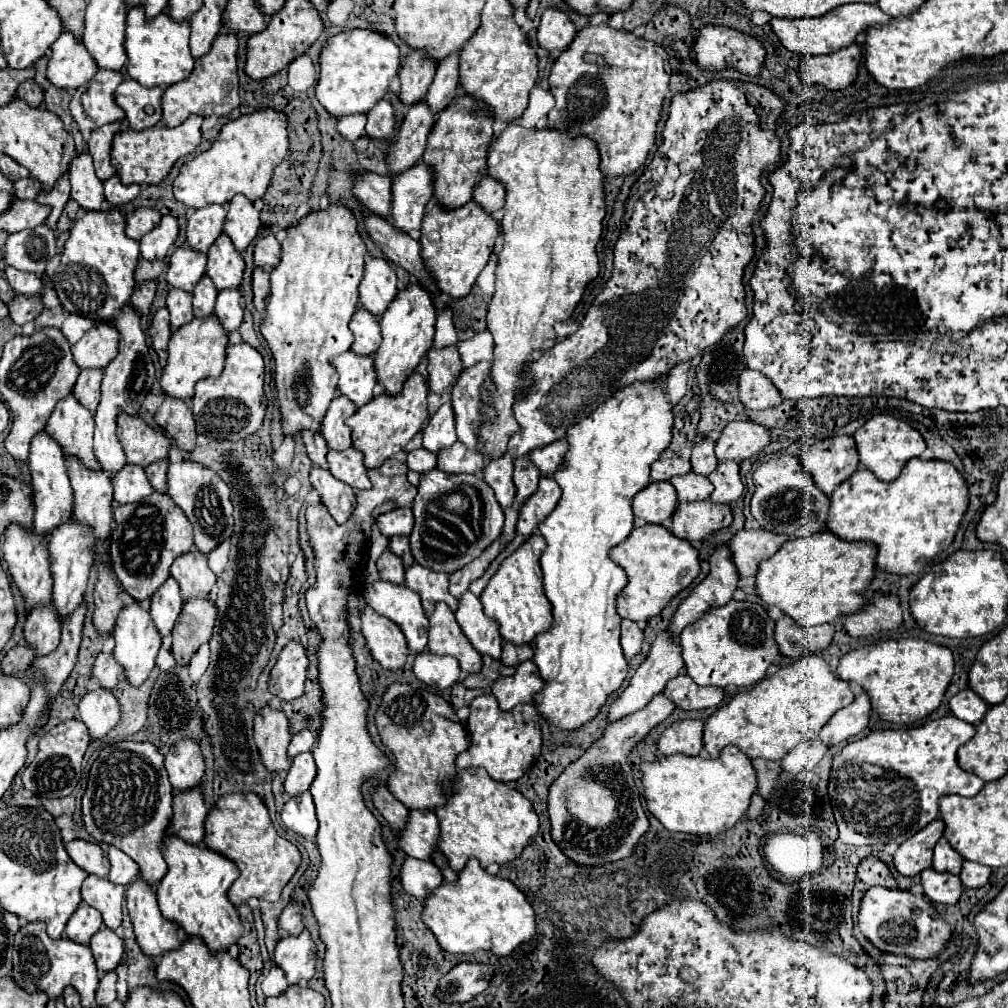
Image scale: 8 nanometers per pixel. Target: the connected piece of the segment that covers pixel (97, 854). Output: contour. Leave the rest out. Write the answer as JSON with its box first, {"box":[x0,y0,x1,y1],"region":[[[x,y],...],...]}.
{"box":[65,840,109,878],"region":[[[73,840],[65,844],[67,854],[71,856],[71,860],[85,868],[87,874],[95,874],[99,878],[105,878],[109,874],[109,858],[107,852],[101,850],[99,844],[91,844],[85,840]]]}

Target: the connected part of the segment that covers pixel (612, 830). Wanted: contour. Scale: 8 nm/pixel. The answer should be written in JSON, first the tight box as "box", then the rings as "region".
{"box":[551,694,675,866],"region":[[[663,694],[653,696],[643,710],[611,722],[605,730],[605,736],[597,740],[579,760],[569,764],[563,774],[551,784],[551,836],[555,844],[565,850],[565,856],[575,860],[577,864],[601,866],[627,858],[633,852],[637,840],[647,832],[649,820],[641,808],[639,790],[635,788],[633,770],[627,754],[673,710],[675,704],[669,698],[665,698]]]}

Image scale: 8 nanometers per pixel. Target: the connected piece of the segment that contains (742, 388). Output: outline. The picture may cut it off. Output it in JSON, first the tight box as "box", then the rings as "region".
{"box":[739,368,783,408],"region":[[[745,368],[739,376],[739,400],[745,408],[771,408],[783,402],[779,390],[775,390],[773,382],[765,378],[761,372]]]}

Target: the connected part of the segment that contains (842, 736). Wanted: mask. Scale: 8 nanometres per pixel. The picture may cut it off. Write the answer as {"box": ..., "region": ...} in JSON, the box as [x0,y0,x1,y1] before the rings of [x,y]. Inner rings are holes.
{"box":[819,692,871,746],"region":[[[861,692],[855,698],[855,702],[851,702],[847,708],[841,708],[837,714],[833,714],[833,718],[829,718],[829,722],[821,728],[819,738],[827,746],[835,746],[857,736],[869,724],[869,712],[871,712],[869,696]]]}

